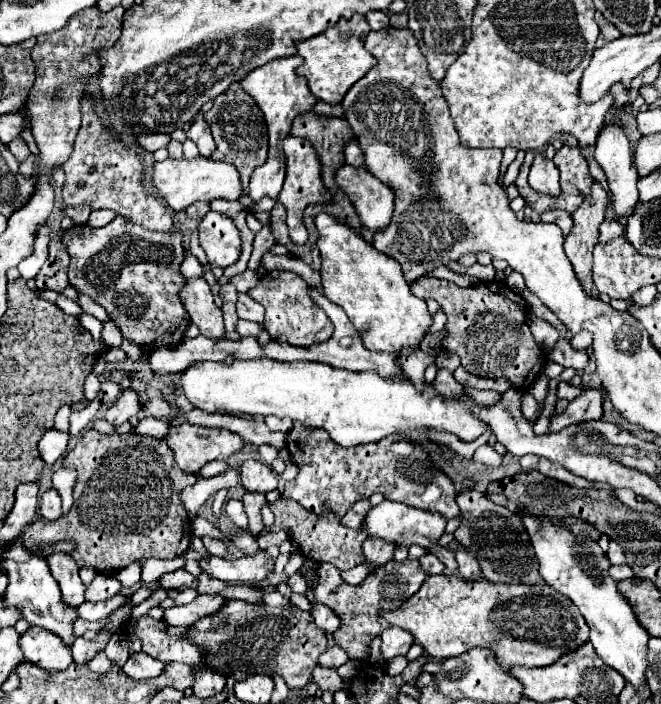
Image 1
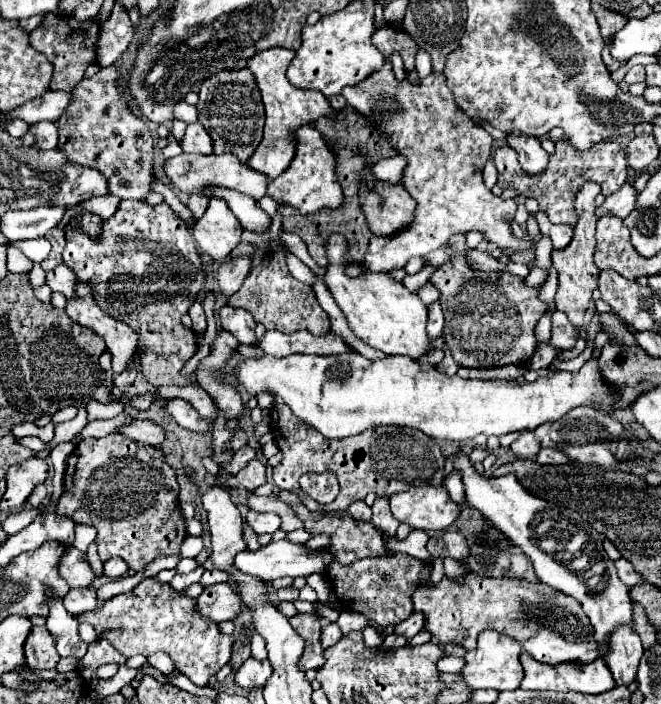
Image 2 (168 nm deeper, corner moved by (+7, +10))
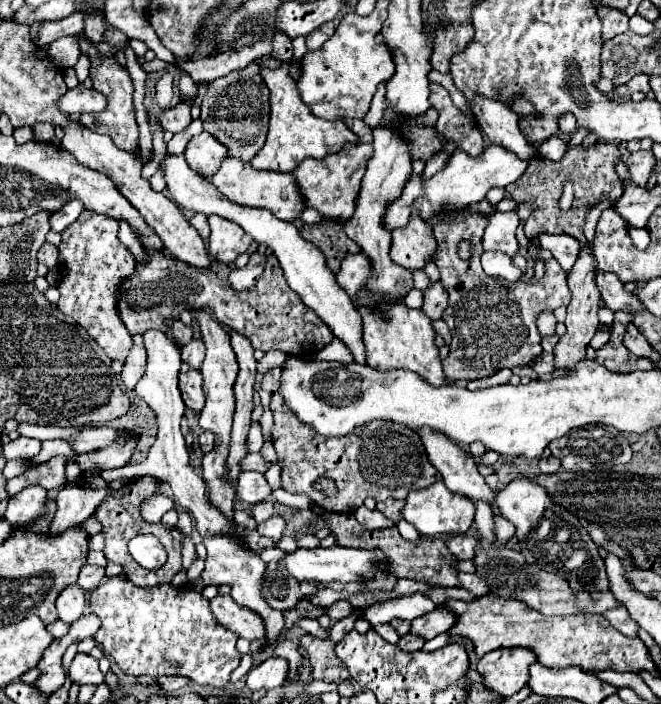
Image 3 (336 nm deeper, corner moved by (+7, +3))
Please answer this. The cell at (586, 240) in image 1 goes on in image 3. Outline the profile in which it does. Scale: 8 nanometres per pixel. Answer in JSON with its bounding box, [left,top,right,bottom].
[553,245,601,371]

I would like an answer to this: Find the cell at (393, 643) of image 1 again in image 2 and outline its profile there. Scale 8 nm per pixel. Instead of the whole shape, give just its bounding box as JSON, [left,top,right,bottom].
[395,612,423,638]

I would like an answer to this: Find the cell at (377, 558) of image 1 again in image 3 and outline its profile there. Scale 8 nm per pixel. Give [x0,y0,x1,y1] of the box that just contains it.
[377,499,405,521]

